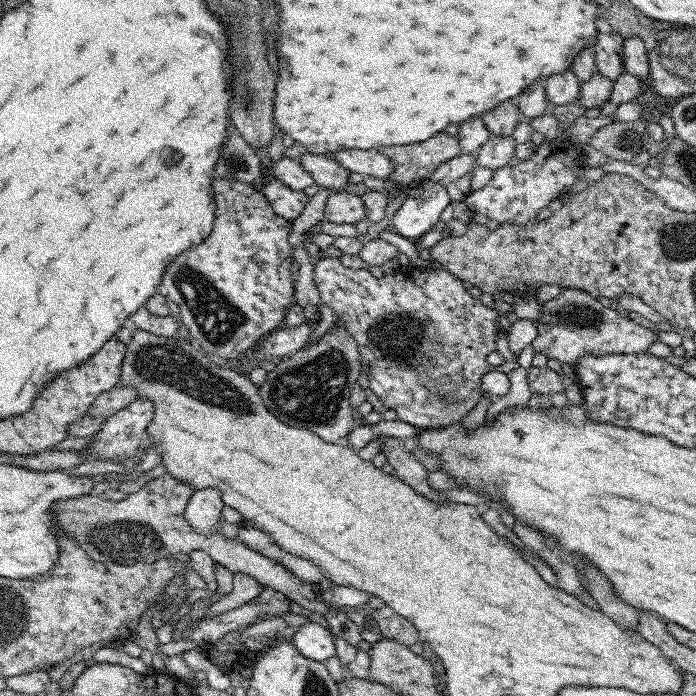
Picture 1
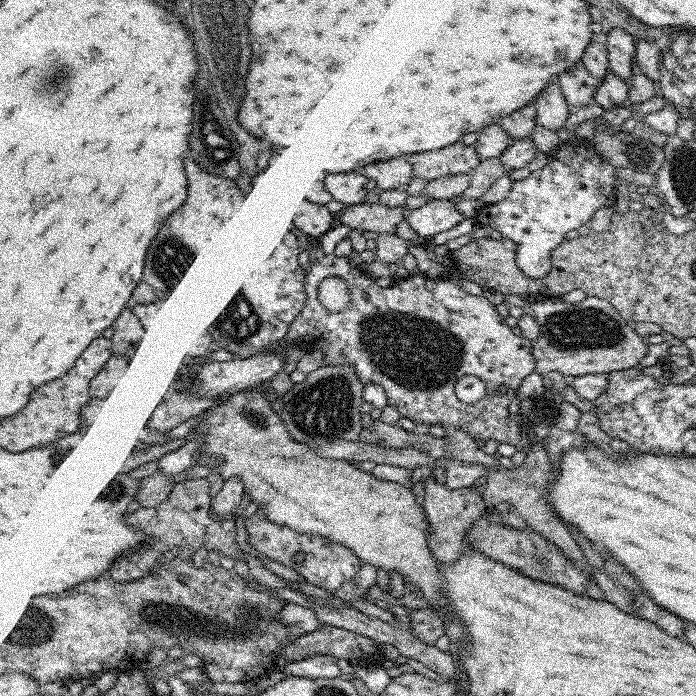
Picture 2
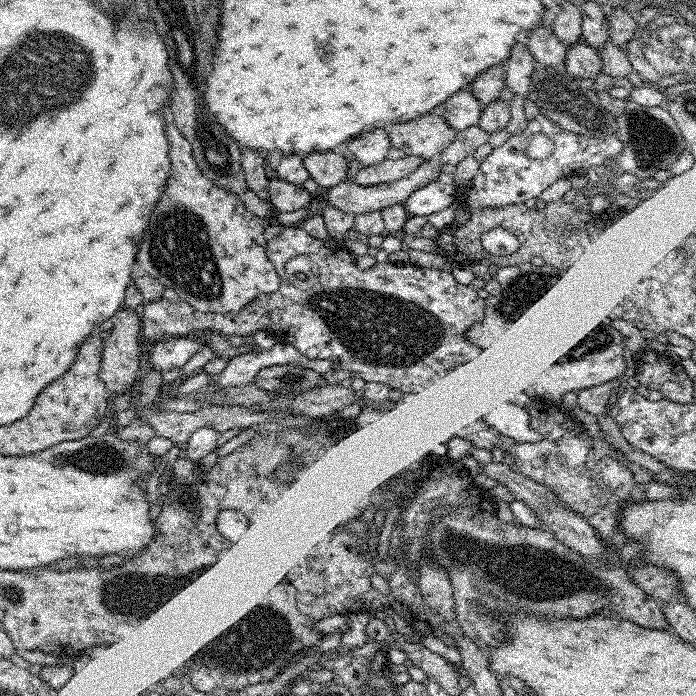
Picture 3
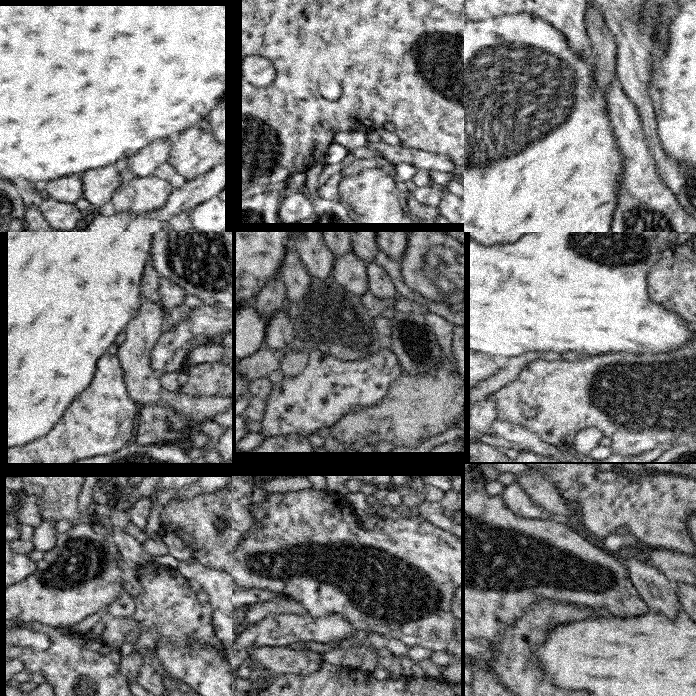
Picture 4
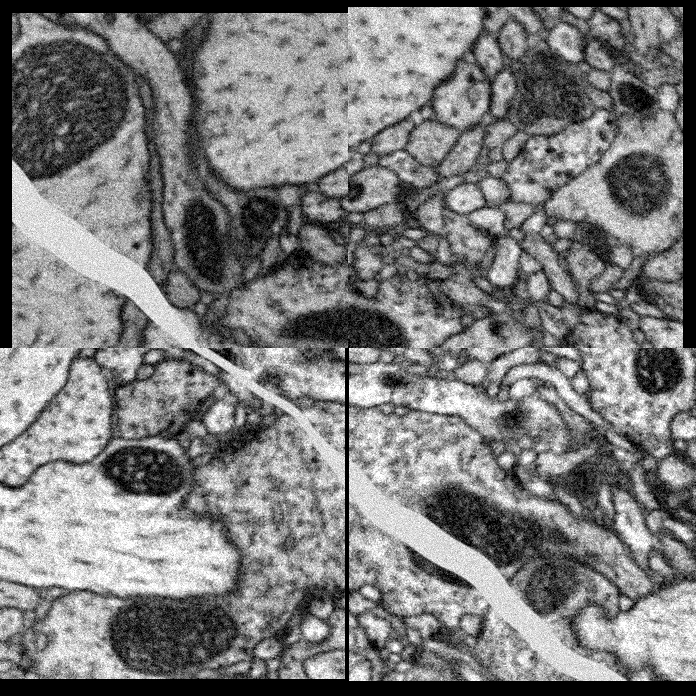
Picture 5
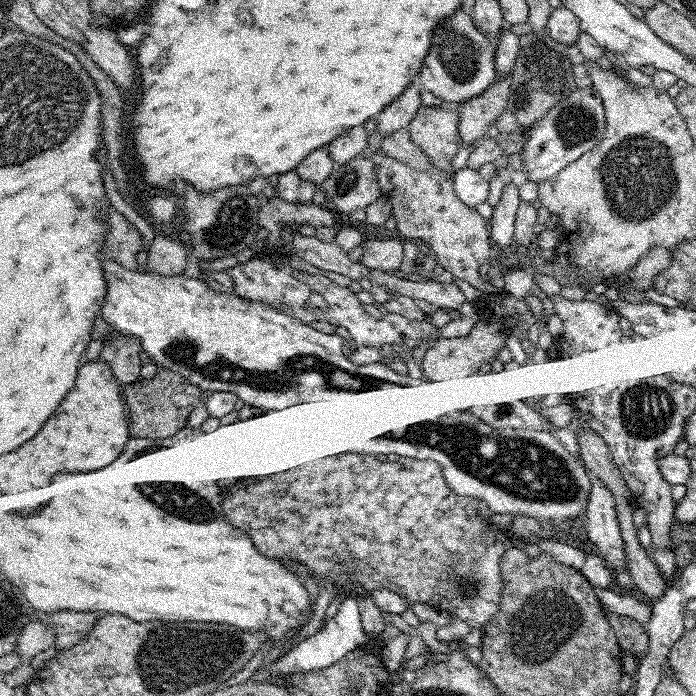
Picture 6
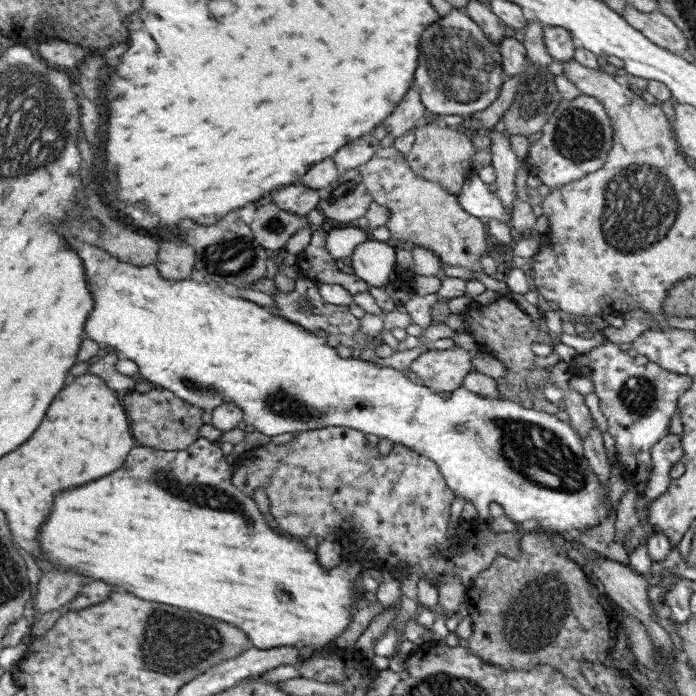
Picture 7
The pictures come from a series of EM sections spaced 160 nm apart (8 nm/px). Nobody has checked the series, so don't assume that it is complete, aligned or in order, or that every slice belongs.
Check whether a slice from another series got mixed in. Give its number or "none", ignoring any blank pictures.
none

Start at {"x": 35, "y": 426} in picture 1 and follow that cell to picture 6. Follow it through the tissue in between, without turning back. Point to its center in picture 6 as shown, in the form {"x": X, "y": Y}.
{"x": 91, "y": 433}

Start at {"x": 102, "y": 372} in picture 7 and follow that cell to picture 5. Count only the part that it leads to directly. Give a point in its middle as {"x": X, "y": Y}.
{"x": 124, "y": 356}

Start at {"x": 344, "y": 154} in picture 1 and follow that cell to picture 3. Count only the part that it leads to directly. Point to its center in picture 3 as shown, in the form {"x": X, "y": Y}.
{"x": 371, "y": 148}

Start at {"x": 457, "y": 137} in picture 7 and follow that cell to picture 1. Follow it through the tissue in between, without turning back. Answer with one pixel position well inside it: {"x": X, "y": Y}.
{"x": 412, "y": 163}

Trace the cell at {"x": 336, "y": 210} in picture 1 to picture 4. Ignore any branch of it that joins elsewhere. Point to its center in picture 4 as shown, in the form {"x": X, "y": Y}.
{"x": 195, "y": 191}

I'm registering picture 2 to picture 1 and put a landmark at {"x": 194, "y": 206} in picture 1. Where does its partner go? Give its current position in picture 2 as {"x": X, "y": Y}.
{"x": 180, "y": 196}

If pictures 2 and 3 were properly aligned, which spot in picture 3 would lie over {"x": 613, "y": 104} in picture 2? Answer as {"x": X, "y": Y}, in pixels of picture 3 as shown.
{"x": 588, "y": 84}

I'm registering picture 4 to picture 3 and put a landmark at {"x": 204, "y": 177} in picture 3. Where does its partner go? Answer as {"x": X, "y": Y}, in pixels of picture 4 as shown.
{"x": 679, "y": 190}

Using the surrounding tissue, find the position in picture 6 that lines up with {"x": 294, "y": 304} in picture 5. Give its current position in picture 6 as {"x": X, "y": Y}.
{"x": 275, "y": 283}

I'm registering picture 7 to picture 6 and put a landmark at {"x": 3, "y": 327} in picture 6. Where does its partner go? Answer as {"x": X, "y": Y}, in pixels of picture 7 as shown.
{"x": 6, "y": 340}

